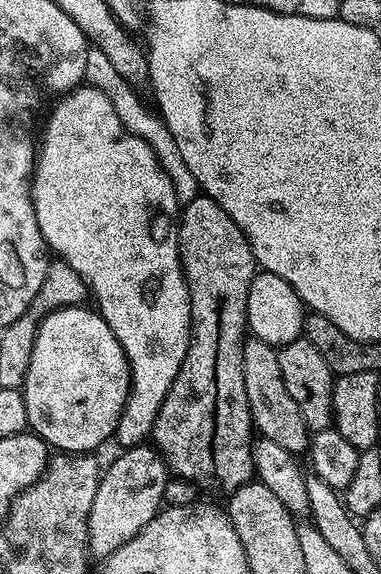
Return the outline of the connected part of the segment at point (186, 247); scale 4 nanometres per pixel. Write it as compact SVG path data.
M202 193L195 195L193 201L182 204L179 216L179 260L183 262L183 276L191 294L191 343L187 346L185 361L157 413L150 438L167 462L167 470L172 476L187 479L202 490L204 487L207 491L230 493L241 485L252 482L255 474L251 456L253 424L249 401L245 397L241 353L243 340L249 331L249 285L255 280L257 264L245 233L237 229L233 217L229 217L229 213L225 213L225 209L217 205L217 201Z

